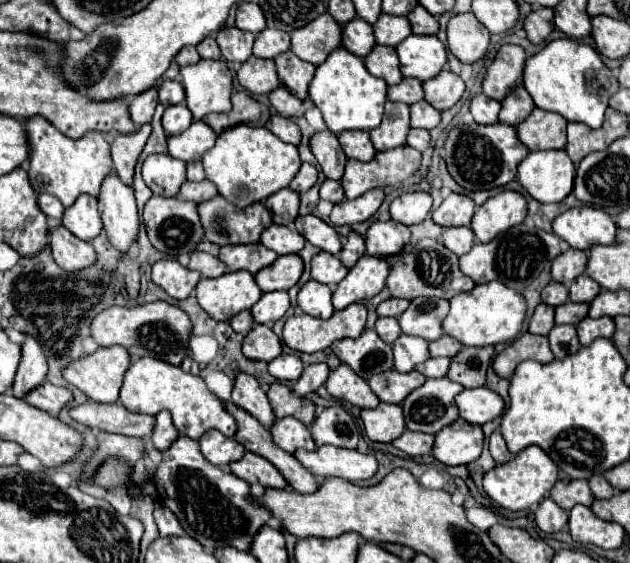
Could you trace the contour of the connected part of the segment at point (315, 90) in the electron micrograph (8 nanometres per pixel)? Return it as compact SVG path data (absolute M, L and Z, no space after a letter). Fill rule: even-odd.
M337 47L329 53L327 61L323 61L315 69L313 81L309 83L309 97L323 111L327 129L331 129L335 135L349 129L371 131L381 123L383 105L387 101L387 83L383 79L373 77L365 69L363 59L343 47Z

